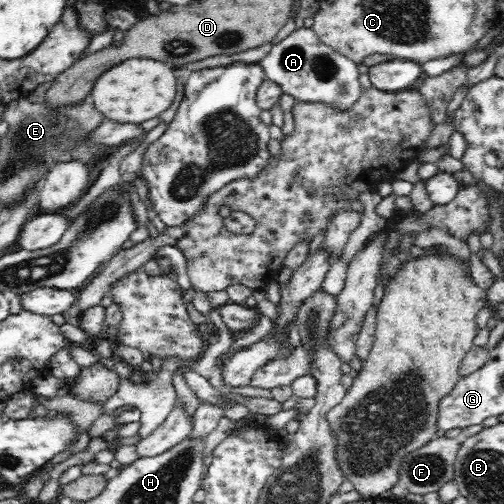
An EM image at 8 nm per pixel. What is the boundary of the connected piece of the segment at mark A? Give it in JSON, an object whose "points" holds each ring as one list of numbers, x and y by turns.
{"points":[[310,27,296,28,259,63,268,80,278,83,284,93,300,102,326,102,339,110,348,110,361,93,358,64,324,44]]}

